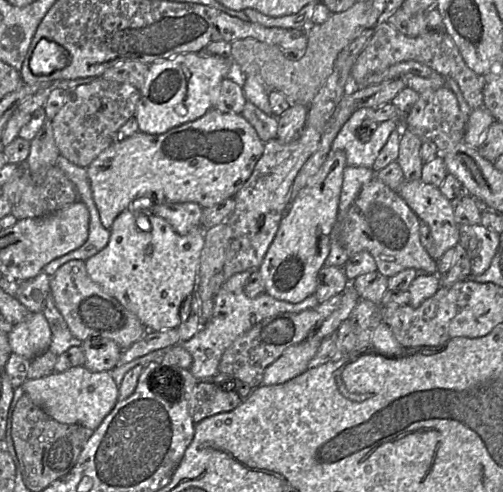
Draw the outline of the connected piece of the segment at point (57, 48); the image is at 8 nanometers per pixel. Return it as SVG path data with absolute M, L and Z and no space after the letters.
M41 39L36 45L29 67L35 75L47 75L65 68L69 63L69 54L59 44Z

